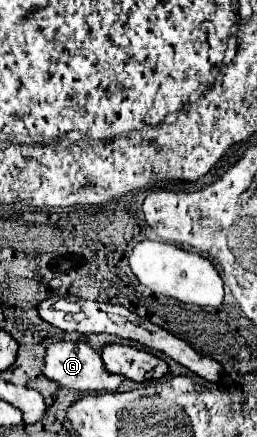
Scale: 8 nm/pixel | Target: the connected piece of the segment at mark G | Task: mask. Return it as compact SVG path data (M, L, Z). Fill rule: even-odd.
M56 342L46 350L42 372L48 380L56 382L62 388L74 390L74 392L102 392L102 390L118 390L118 386L124 382L124 376L106 372L102 358L96 350L92 350L86 342Z

